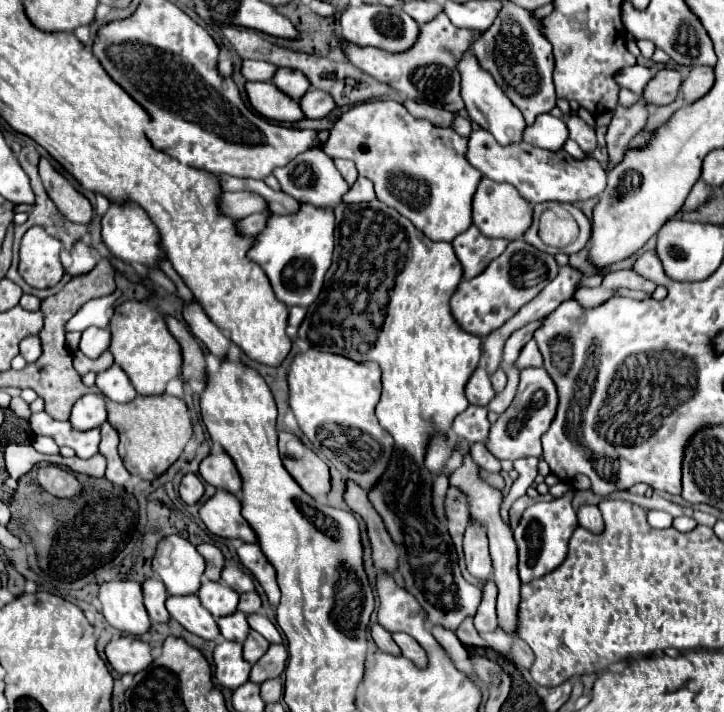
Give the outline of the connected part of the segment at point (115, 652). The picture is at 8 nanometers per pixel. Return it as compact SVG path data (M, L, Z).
M121 636L105 646L105 656L119 674L137 674L151 662L151 646L135 636Z

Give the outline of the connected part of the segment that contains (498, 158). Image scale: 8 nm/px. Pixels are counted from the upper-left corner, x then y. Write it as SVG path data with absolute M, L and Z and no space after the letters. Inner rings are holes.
M487 130L471 132L465 156L467 156L467 162L473 168L477 168L483 176L487 176L495 182L513 184L519 190L519 194L531 204L549 202L549 200L573 204L573 202L589 200L603 192L605 180L607 180L605 170L591 156L587 156L583 160L575 160L565 150L549 152L549 150L535 148L525 142L501 146Z

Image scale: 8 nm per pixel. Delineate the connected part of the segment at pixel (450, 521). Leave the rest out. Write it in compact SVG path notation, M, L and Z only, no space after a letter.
M449 486L447 498L445 498L445 510L447 510L447 528L449 528L449 534L453 538L461 574L468 582L476 584L478 579L467 571L463 553L463 532L469 524L468 501L457 486Z

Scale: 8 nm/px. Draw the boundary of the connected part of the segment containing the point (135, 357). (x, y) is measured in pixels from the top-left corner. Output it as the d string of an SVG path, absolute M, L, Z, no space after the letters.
M123 302L115 308L111 318L111 348L115 364L129 376L133 388L141 396L155 396L165 392L165 384L179 374L181 348L165 326L163 314L143 302Z

